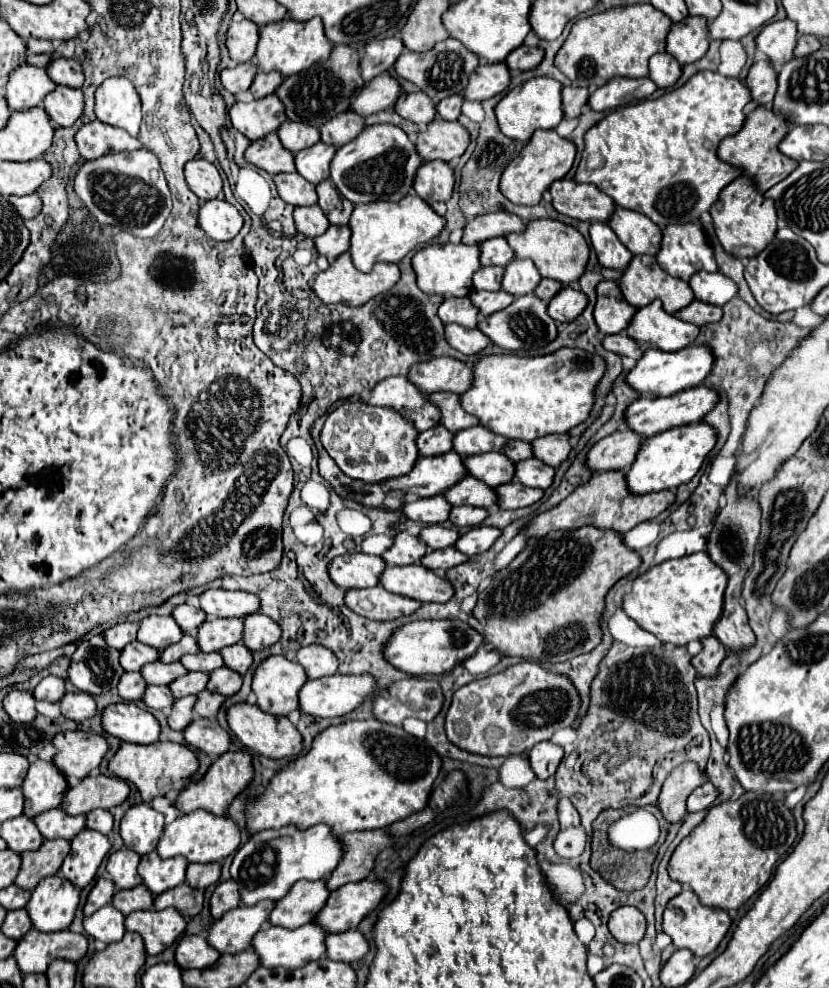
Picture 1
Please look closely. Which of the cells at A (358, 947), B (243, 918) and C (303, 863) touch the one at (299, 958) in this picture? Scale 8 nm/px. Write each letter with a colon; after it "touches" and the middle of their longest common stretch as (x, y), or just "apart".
A: touches (325, 944)
B: touches (256, 932)
C: apart

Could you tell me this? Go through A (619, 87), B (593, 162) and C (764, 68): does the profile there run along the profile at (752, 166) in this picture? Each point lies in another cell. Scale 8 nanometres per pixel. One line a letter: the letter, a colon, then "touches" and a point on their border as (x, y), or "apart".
A: apart
B: touches (721, 141)
C: touches (764, 105)

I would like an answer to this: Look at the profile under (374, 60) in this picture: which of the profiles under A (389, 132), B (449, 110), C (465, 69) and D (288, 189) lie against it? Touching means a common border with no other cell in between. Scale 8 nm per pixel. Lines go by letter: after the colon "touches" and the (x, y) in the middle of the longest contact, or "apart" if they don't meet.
A: apart
B: apart
C: touches (398, 57)
D: apart

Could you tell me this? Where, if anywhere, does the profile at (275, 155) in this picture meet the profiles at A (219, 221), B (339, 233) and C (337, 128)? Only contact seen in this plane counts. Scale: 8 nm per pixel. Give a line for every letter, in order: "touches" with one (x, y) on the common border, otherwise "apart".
A: apart
B: apart
C: apart

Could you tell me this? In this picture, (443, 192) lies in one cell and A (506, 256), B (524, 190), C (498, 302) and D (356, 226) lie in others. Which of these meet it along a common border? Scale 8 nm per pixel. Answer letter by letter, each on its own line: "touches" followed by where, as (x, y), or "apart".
A: apart
B: apart
C: apart
D: touches (421, 197)

